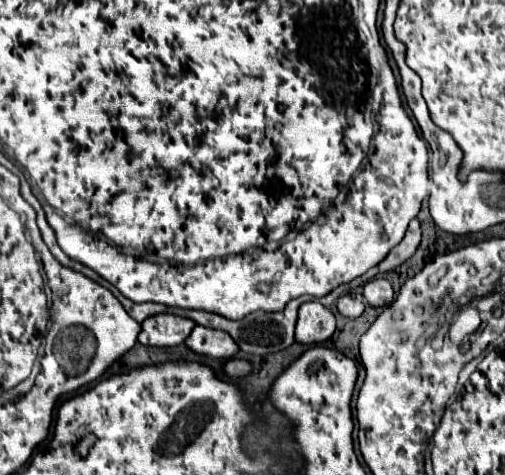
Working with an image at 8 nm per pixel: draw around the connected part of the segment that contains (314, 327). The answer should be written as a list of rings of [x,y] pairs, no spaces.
[[[306,302],[298,310],[296,322],[296,342],[300,344],[320,344],[326,342],[336,330],[334,314],[318,302]]]

